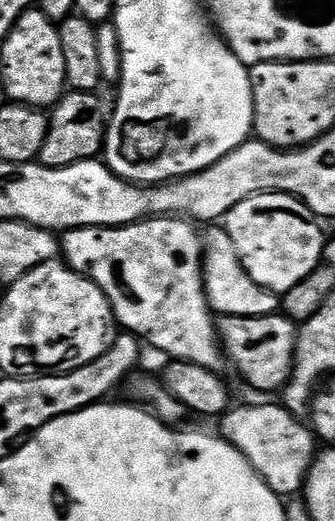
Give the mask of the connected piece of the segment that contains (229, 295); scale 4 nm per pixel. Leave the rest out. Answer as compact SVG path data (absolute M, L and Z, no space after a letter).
M211 225L206 228L203 244L203 288L207 294L207 304L216 316L265 317L280 310L281 299L273 291L267 291L241 265L233 249L226 226Z

